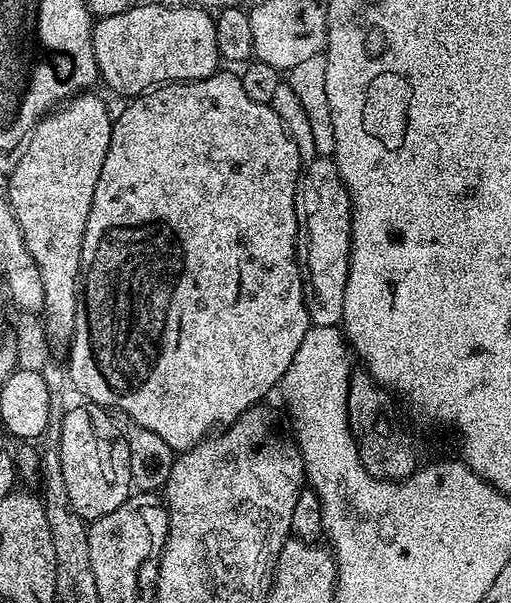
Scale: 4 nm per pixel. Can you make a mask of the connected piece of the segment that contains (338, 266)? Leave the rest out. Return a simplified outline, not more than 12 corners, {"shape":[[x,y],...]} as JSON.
{"shape":[[334,159],[302,165],[297,259],[314,326],[342,321],[351,196]]}

